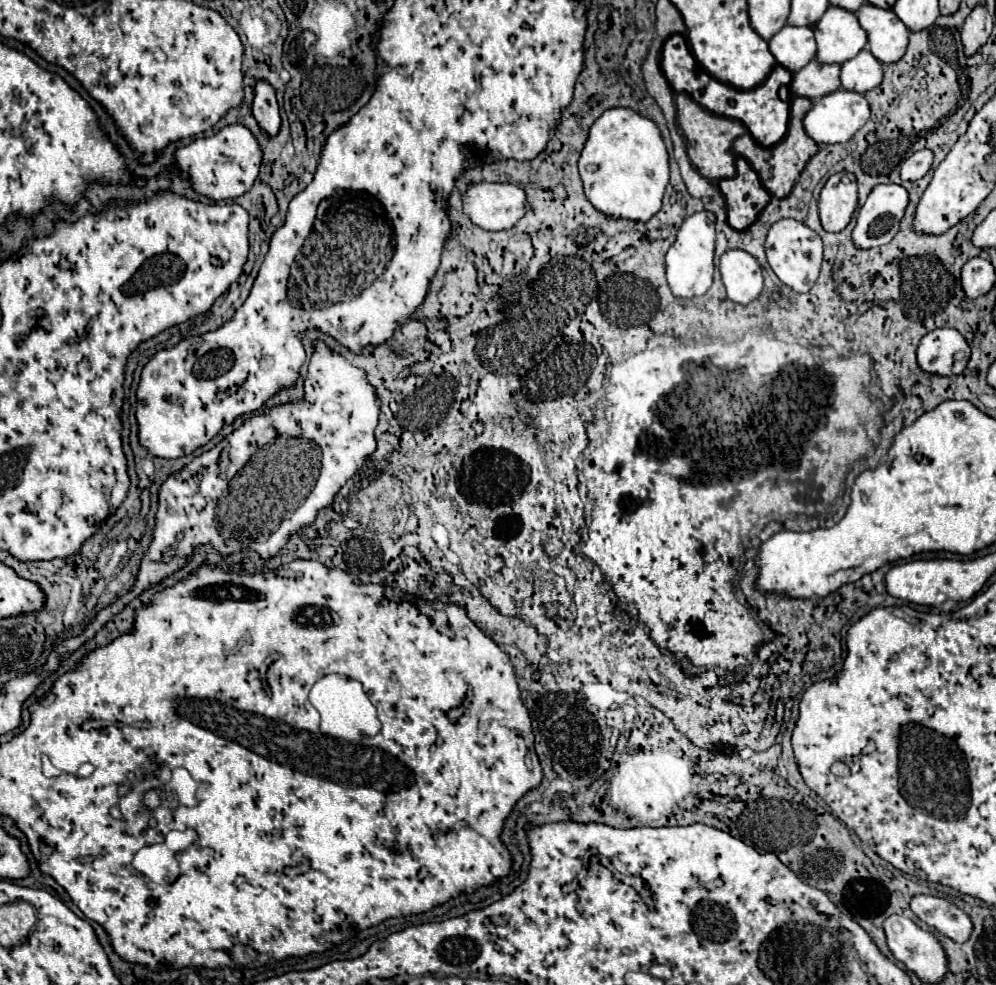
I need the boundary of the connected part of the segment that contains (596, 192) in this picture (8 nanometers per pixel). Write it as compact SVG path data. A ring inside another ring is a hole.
M608 109L590 127L586 145L578 159L584 195L596 211L630 221L648 221L660 211L668 185L668 151L654 121L632 109Z

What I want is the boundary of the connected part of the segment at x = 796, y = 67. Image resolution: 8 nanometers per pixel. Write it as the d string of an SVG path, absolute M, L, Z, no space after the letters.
M782 27L770 41L770 53L790 73L800 71L816 53L816 41L810 27Z

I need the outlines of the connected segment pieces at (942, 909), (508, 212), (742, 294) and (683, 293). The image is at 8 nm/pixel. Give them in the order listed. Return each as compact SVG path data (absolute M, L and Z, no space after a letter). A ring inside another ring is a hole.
M916 895L910 903L910 909L922 919L926 925L954 939L956 943L964 943L972 933L972 919L952 901L932 895Z
M470 183L462 193L464 213L488 231L510 229L526 209L526 195L512 183Z
M742 249L726 251L720 257L720 273L728 299L734 303L748 305L758 299L764 289L764 277L758 261Z
M708 211L694 213L680 225L676 241L666 253L666 281L676 297L690 299L704 295L710 289L714 273L714 225L716 217Z

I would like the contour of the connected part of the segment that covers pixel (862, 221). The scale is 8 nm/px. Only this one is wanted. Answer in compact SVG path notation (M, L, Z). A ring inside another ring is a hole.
M878 185L858 209L852 243L858 249L872 249L890 243L896 235L908 205L908 191L900 185Z

